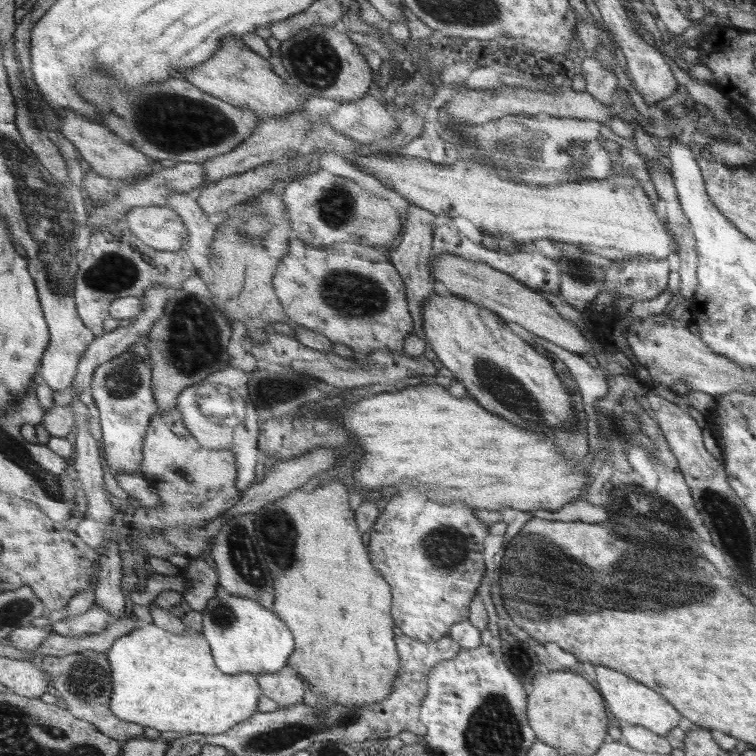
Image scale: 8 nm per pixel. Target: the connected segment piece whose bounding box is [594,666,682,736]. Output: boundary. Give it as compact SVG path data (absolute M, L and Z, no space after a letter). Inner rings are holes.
M595 666L595 682L601 694L609 703L614 722L626 721L632 725L642 725L659 736L669 734L669 731L680 726L682 715L673 704L665 700L664 695L658 694L652 687L645 686L629 678L622 671L613 670L608 666Z

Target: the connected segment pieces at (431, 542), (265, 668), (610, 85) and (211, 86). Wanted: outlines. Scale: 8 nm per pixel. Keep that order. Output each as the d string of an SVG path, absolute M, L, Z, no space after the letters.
M408 488L408 490L402 490L402 492L398 492L398 494L386 504L384 512L379 513L378 518L374 521L374 525L372 525L368 546L370 547L370 554L373 557L373 566L381 571L382 577L393 587L393 617L394 622L398 624L400 634L425 643L428 641L437 641L446 636L446 633L449 632L454 624L457 624L458 620L466 620L468 618L468 604L470 604L472 596L476 594L476 588L478 588L480 578L482 578L482 574L484 574L484 562L482 562L482 550L484 550L484 546L482 546L482 540L484 540L486 536L488 536L488 525L484 524L483 521L480 522L480 520L474 516L474 508L466 506L464 502L438 504L438 502L430 500L430 498L422 492L422 488Z
M224 592L214 595L202 615L202 635L212 647L213 658L217 667L225 671L225 674L277 674L278 671L287 668L290 656L296 648L296 639L285 621L269 607L259 602L244 597L225 594Z
M587 57L581 64L582 75L586 82L586 91L598 101L612 105L615 91L618 87L618 78L612 71L602 67L600 61Z
M234 35L222 40L221 48L218 48L218 52L214 53L210 60L194 68L184 69L184 78L195 87L221 98L224 102L252 109L261 122L300 111L306 105L304 93L287 84L282 76L273 70L266 58L252 51L242 38Z

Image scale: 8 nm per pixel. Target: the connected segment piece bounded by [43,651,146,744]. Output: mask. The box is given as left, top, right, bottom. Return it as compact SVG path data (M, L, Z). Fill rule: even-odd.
M84 651L63 657L45 656L43 669L48 672L61 703L77 718L93 722L96 726L99 726L99 730L103 734L109 735L124 744L144 736L146 730L144 725L119 718L113 712L114 668L110 663L108 653Z

